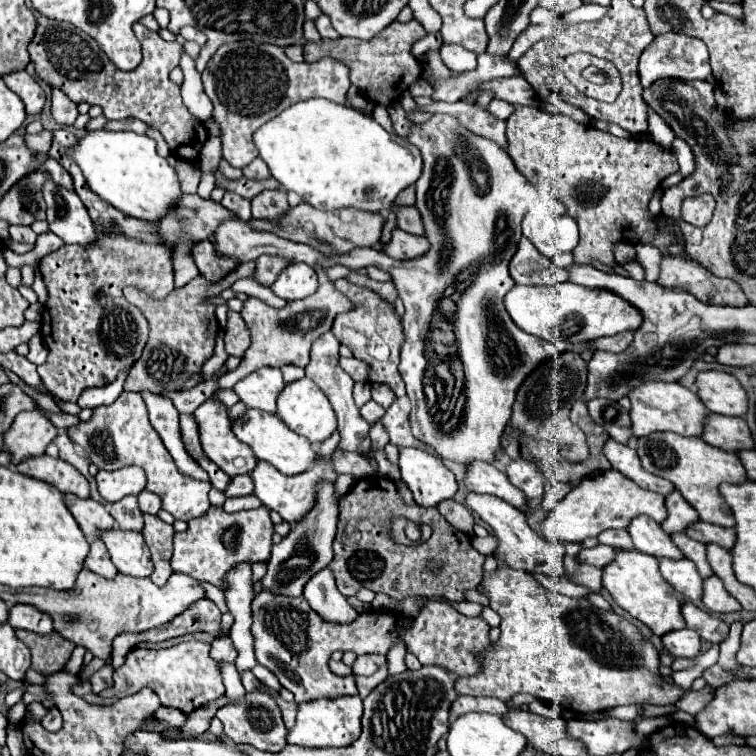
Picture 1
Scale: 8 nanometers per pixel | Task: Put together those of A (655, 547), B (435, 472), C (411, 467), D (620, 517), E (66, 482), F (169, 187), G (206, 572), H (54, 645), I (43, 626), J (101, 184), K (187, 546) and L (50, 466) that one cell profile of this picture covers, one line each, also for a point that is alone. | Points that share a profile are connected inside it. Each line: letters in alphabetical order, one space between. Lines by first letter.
A
B C
D
E L
F J
G K
H
I

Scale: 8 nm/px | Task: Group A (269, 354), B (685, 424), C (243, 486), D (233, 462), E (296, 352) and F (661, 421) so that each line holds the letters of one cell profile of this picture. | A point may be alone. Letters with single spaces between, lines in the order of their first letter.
A E
B F
C
D

